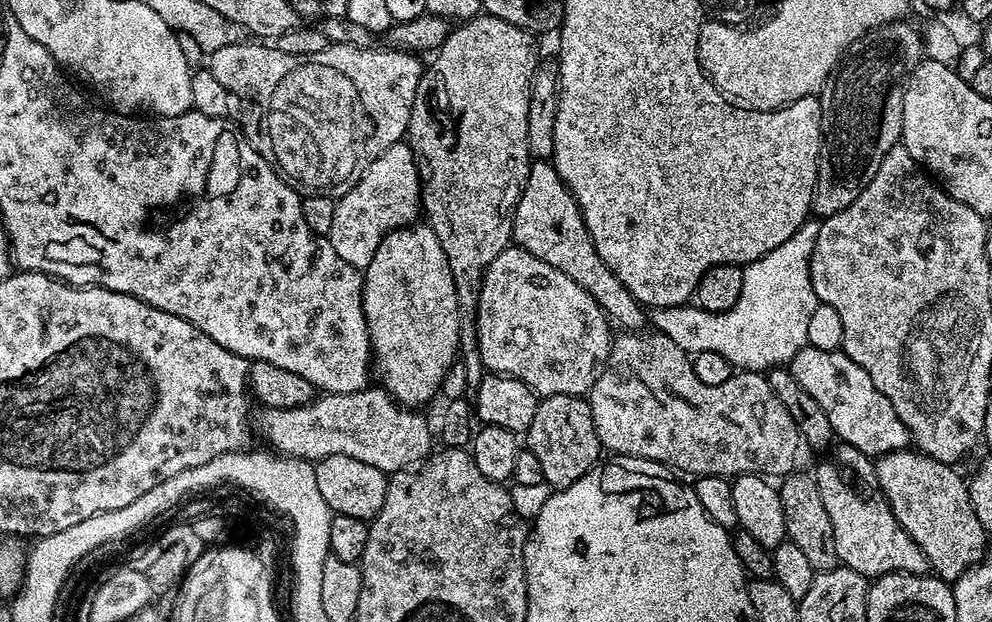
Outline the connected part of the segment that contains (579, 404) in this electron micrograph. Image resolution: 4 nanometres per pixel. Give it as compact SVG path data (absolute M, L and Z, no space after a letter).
M570 394L543 397L534 410L534 422L528 427L526 448L538 457L545 484L553 490L574 486L578 478L597 467L602 460L598 430L594 430L594 418L587 399Z

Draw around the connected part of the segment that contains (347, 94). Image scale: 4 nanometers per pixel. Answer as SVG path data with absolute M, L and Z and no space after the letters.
M239 42L222 46L217 52L211 53L210 60L212 60L212 64L210 64L210 71L214 74L214 78L218 78L218 82L222 82L222 86L226 86L226 90L233 97L241 96L242 99L248 100L253 96L256 99L256 108L260 111L260 121L256 124L256 133L251 133L252 144L259 150L260 157L263 160L271 161L274 159L272 156L276 158L276 160L274 159L274 164L279 171L280 177L295 192L299 192L301 197L331 196L339 198L344 196L356 185L358 178L362 178L362 174L368 169L370 162L374 162L374 158L378 158L386 150L390 150L390 146L401 143L407 137L410 114L414 110L414 98L418 94L418 82L424 77L425 65L420 64L421 57L419 55L408 50L380 52L381 50L376 48L359 48L353 44L329 43L320 52L311 52L305 56L295 56L294 54L286 54L281 48L269 46L264 42L246 43Z

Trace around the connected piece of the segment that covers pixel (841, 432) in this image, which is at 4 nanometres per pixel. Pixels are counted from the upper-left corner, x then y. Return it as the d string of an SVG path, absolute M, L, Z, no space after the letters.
M803 348L794 354L790 370L798 386L802 386L802 390L812 395L814 402L826 410L832 435L839 443L854 446L854 450L862 450L862 454L870 458L879 458L888 452L903 452L909 447L908 428L902 418L898 418L890 398L874 386L870 374L866 374L866 370L862 370L862 366L858 366L858 362L854 362L854 358L847 356L843 350L831 352Z

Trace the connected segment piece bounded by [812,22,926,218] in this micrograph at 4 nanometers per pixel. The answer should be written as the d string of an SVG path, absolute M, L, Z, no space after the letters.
M908 23L883 24L880 28L857 38L848 47L840 63L836 65L835 72L828 77L823 90L818 94L822 106L824 139L820 142L820 165L816 175L816 189L812 195L812 212L817 217L833 216L846 210L846 206L850 206L850 202L854 202L854 198L858 198L858 194L862 194L862 190L870 186L870 178L878 174L882 158L890 154L895 144L901 143L904 86L926 52L921 33L919 36L915 26Z

